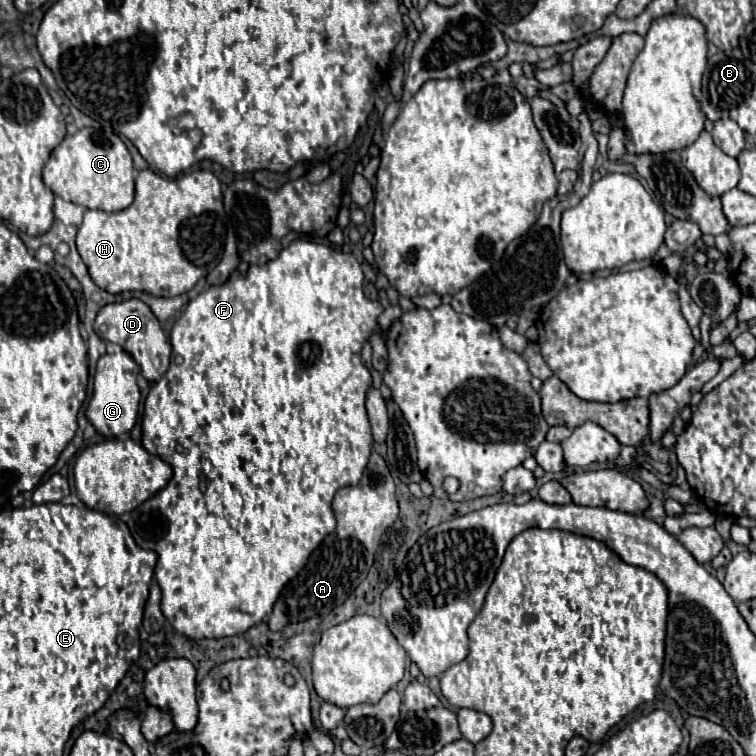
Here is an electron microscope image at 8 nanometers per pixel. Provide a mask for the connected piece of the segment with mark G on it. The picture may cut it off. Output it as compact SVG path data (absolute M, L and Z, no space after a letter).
M128 352L118 354L104 354L98 360L96 376L94 376L94 396L86 408L86 416L92 422L92 426L98 430L98 434L112 438L124 432L130 432L138 418L138 406L140 406L140 388L136 384L136 376L140 374L140 366L134 362L134 358Z

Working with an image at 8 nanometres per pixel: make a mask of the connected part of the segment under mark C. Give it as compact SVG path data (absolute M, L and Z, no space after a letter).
M82 128L72 136L66 136L54 150L42 172L44 184L60 198L80 204L84 208L96 208L104 212L118 212L134 200L134 166L126 144L106 130Z

